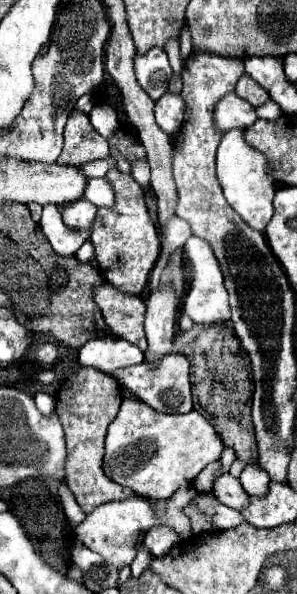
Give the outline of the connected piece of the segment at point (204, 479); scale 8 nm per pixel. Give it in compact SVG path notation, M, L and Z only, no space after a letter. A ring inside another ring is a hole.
M214 463L214 465L208 465L204 471L200 471L200 475L194 479L194 487L196 487L198 491L208 491L208 489L212 487L212 479L214 479L214 473L216 473L218 467L220 467L220 465Z

